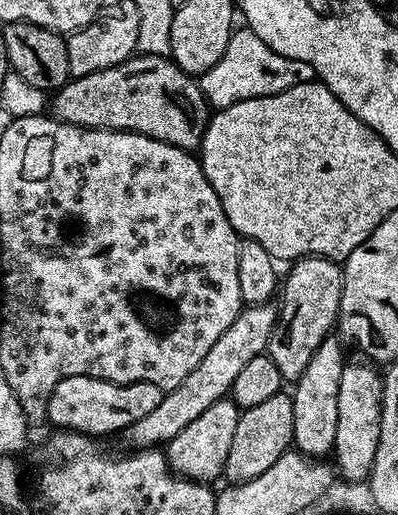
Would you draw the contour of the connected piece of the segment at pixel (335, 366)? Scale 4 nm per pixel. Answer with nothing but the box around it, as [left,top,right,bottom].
[292,335,344,459]

